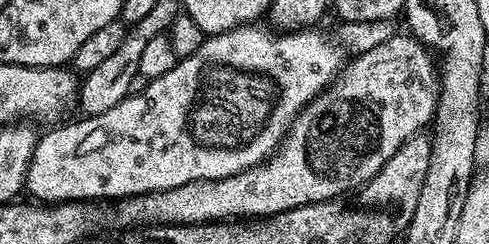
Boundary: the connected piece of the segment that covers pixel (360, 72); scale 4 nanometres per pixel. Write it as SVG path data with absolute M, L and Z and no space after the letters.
M397 35L386 39L386 43L378 43L378 47L373 47L370 51L355 56L352 66L345 68L340 76L320 94L315 97L308 105L300 110L296 121L284 140L281 141L279 150L272 154L262 165L256 165L253 169L242 171L238 175L230 175L226 179L218 179L217 181L195 181L194 183L186 183L182 187L176 187L170 191L158 191L157 193L143 193L137 197L125 197L117 200L116 205L116 221L120 227L143 227L146 225L202 225L205 223L224 223L229 219L240 219L236 217L248 217L244 219L267 219L275 217L278 213L285 213L294 207L302 207L310 203L318 203L319 201L335 201L357 189L361 185L365 185L374 175L378 175L378 171L382 171L382 167L390 159L390 155L394 155L394 151L398 151L398 147L402 147L402 143L406 143L406 139L417 136L424 128L433 124L436 116L436 104L440 98L440 78L438 76L438 65L434 60L433 54L428 46L422 44L417 37L411 35Z

